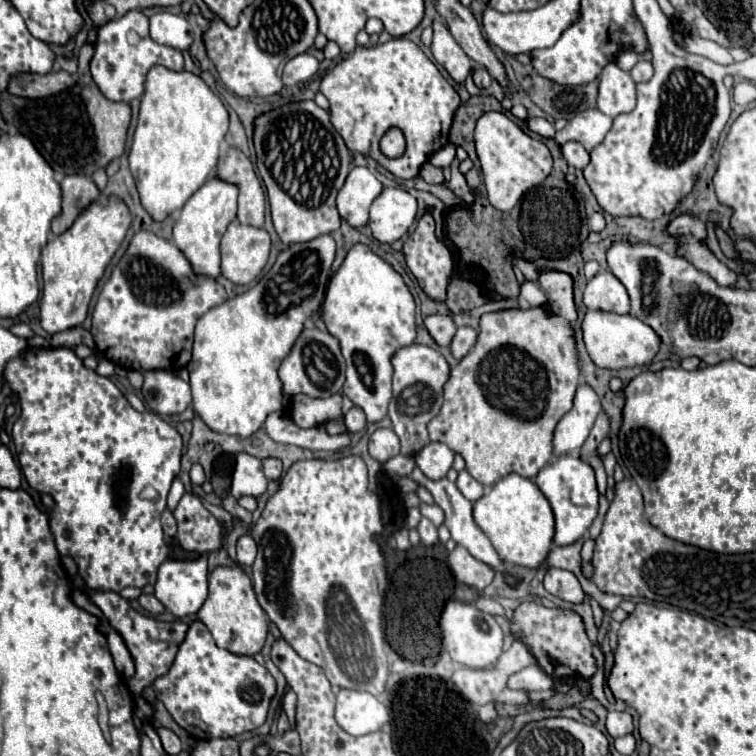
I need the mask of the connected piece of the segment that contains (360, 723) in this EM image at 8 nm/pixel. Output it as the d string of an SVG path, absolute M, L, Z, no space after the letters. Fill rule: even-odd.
M341 689L337 695L335 719L349 735L367 735L379 731L389 721L389 711L371 693Z

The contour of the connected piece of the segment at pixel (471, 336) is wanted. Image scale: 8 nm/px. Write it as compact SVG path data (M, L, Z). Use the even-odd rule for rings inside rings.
M459 327L453 341L451 341L451 353L455 359L461 359L469 349L471 345L477 341L477 331L471 329L471 327Z

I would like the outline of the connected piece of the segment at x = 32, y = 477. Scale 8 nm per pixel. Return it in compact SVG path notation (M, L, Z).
M27 347L19 357L11 359L7 363L3 377L9 383L9 387L19 395L19 403L21 403L21 415L15 421L13 433L11 433L13 441L15 441L15 449L17 449L21 469L23 469L23 473L25 473L25 477L33 489L37 489L39 493L49 493L55 499L55 507L51 509L51 531L55 535L59 553L71 555L75 559L75 563L79 567L79 575L85 581L87 589L91 589L91 591L115 591L115 593L119 593L121 589L129 587L129 585L139 589L145 585L153 585L157 579L159 565L167 559L167 544L159 519L161 519L161 513L165 509L165 501L167 501L167 493L171 489L171 483L179 475L179 465L181 465L183 439L177 433L177 429L171 427L167 421L159 419L157 413L135 411L111 379L97 375L93 369L87 369L83 365L83 361L75 355L75 351L69 347L55 347L55 349L53 347L51 349Z

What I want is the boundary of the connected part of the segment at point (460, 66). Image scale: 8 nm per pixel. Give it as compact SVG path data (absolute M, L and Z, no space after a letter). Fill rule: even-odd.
M439 15L433 19L431 51L433 51L433 57L437 59L437 63L441 63L455 81L459 81L459 83L465 81L465 77L471 69L471 61L465 55L463 47L451 37L445 21Z

